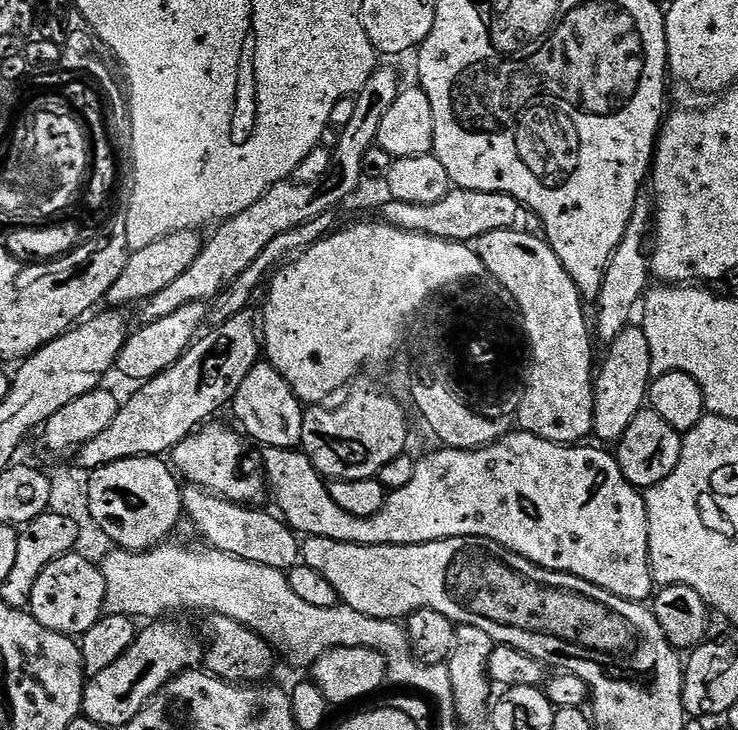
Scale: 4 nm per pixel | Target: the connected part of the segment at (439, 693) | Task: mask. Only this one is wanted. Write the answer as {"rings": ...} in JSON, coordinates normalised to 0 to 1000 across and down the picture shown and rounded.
{"rings":[[[233,742],[199,756],[157,751],[133,773],[144,800],[141,836],[148,844],[176,844],[195,852],[226,845],[243,833],[272,833],[280,841],[317,847],[343,860],[381,905],[396,915],[419,916],[438,893],[454,888],[500,888],[520,904],[527,933],[576,948],[607,975],[615,970],[607,911],[570,904],[558,893],[546,853],[507,847],[458,825],[453,830],[419,830],[398,808],[381,779],[329,767],[286,748],[237,751]]]}

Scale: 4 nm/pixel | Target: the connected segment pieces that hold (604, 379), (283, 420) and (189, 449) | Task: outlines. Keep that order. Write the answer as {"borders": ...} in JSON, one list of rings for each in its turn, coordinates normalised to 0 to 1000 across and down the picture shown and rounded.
{"borders":[[[[852,447],[846,449],[843,458],[837,458],[837,463],[828,466],[822,477],[824,489],[818,493],[818,505],[814,510],[812,505],[805,515],[808,544],[805,545],[805,584],[802,590],[806,601],[820,603],[820,605],[813,605],[829,611],[840,604],[843,595],[848,595],[848,584],[854,584],[854,578],[859,578],[859,573],[874,558],[878,529],[885,519],[885,514],[881,507],[881,468],[875,468],[871,448]]],[[[354,496],[344,501],[344,507],[339,507],[339,512],[333,512],[328,529],[322,529],[318,559],[327,584],[348,610],[352,607],[358,614],[407,614],[413,560],[388,518],[382,518],[369,499]]],[[[293,579],[275,582],[233,615],[230,630],[234,630],[232,634],[237,645],[253,662],[275,668],[289,679],[299,679],[302,685],[332,693],[352,688],[347,685],[356,679],[359,684],[360,679],[360,653],[354,626],[341,621],[343,610],[335,601],[328,603],[309,585]]]]}

